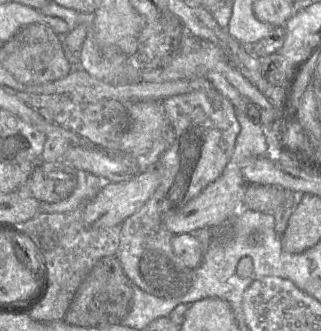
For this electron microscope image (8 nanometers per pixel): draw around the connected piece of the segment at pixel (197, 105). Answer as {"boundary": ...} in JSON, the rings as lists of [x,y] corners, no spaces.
{"boundary":[[[215,88],[171,96],[162,104],[174,128],[175,141],[158,163],[159,186],[140,209],[121,224],[117,257],[128,280],[153,296],[169,299],[189,290],[192,269],[174,254],[171,245],[174,235],[167,230],[165,220],[222,175],[234,152],[240,124],[232,103]]]}

